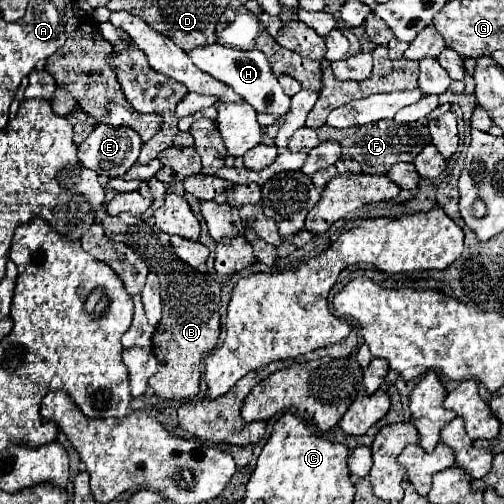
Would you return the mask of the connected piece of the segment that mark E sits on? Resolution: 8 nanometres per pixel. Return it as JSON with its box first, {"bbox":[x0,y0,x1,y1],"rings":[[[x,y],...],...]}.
{"bbox":[77,125,141,177],"rings":[[[97,125],[79,145],[77,157],[103,177],[123,177],[137,161],[141,145],[141,137],[131,127]]]}

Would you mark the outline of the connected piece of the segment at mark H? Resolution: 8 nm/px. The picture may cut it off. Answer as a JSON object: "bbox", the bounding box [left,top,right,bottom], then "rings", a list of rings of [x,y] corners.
{"bbox":[187,43,289,117],"rings":[[[213,43],[213,45],[205,45],[205,47],[195,47],[187,55],[203,73],[209,73],[211,77],[227,83],[257,113],[271,113],[275,117],[283,117],[287,113],[289,97],[281,89],[277,77],[273,75],[271,67],[267,63],[267,57],[261,51],[237,51],[237,49],[229,49],[229,47]]]}

